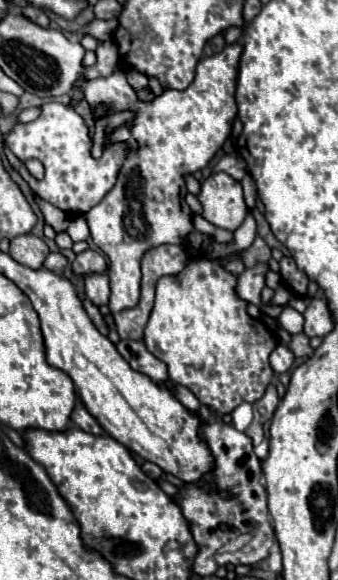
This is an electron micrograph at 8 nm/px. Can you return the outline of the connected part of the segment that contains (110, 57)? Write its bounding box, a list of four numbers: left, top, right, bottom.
[81,41,119,81]

